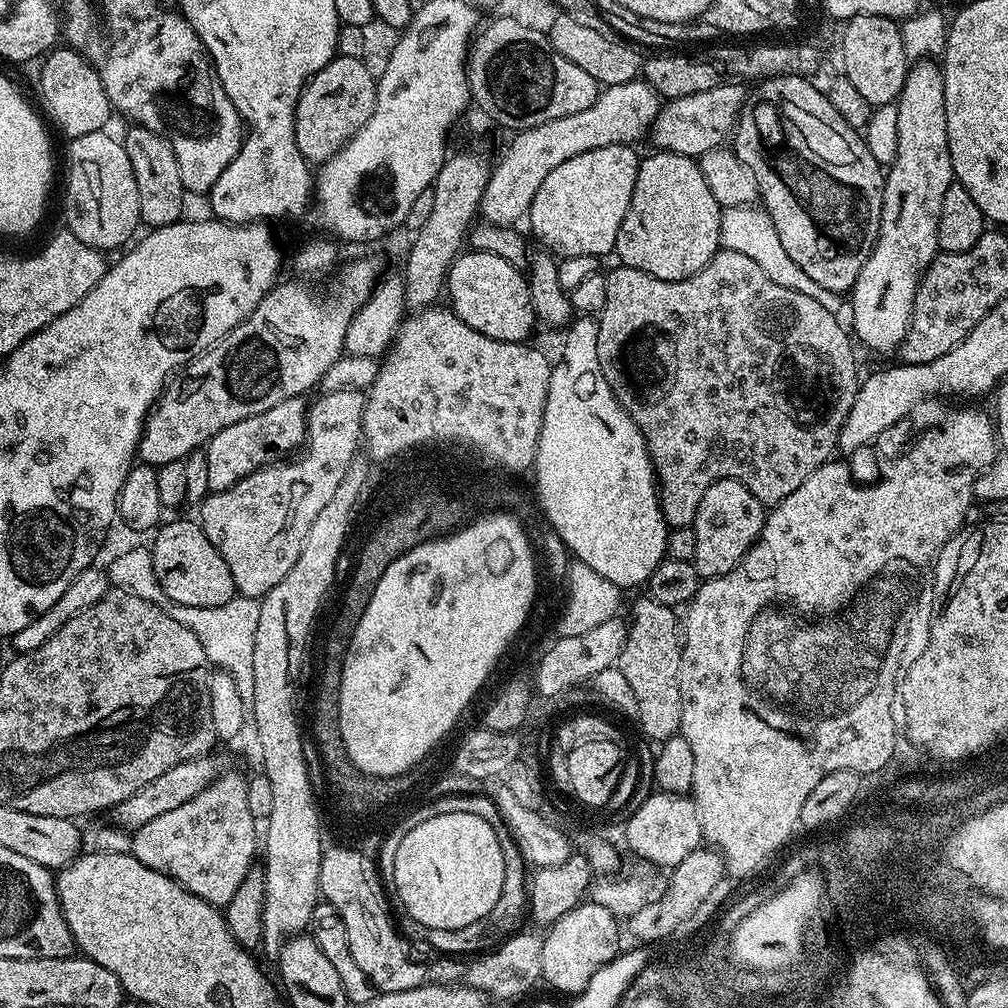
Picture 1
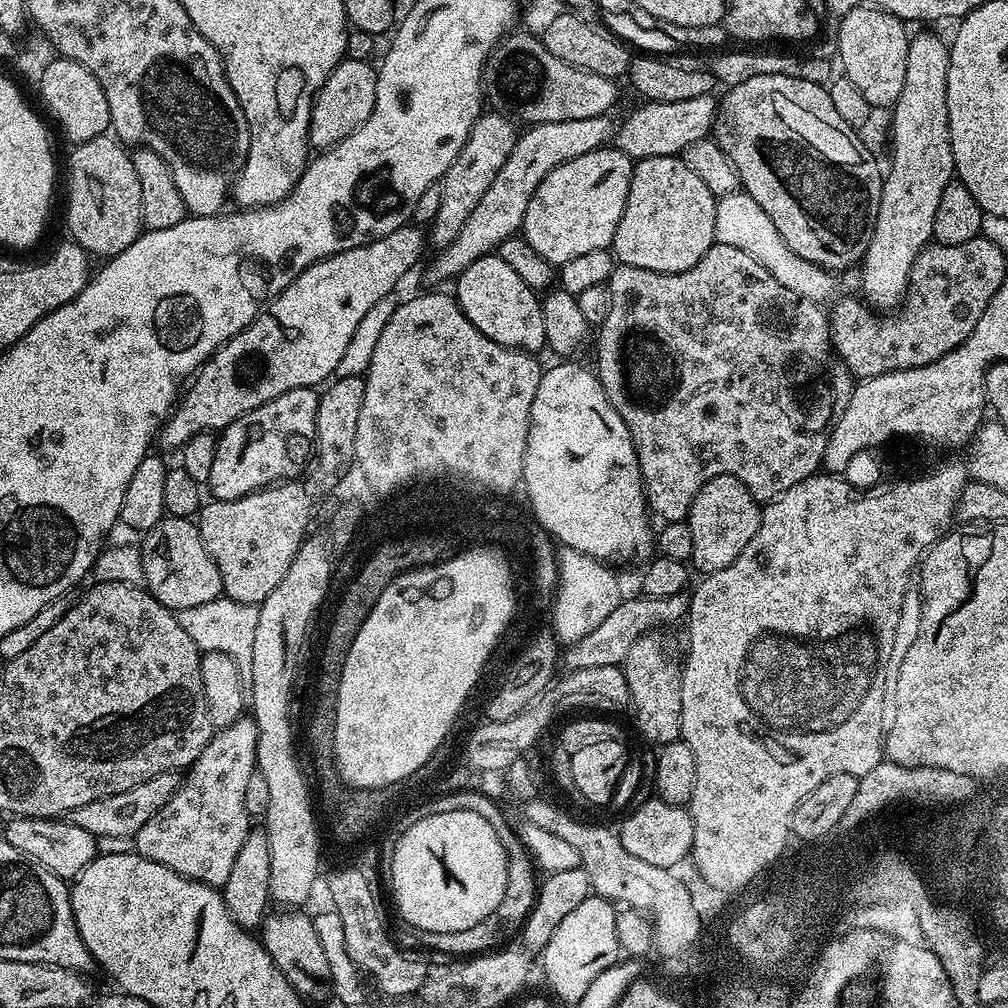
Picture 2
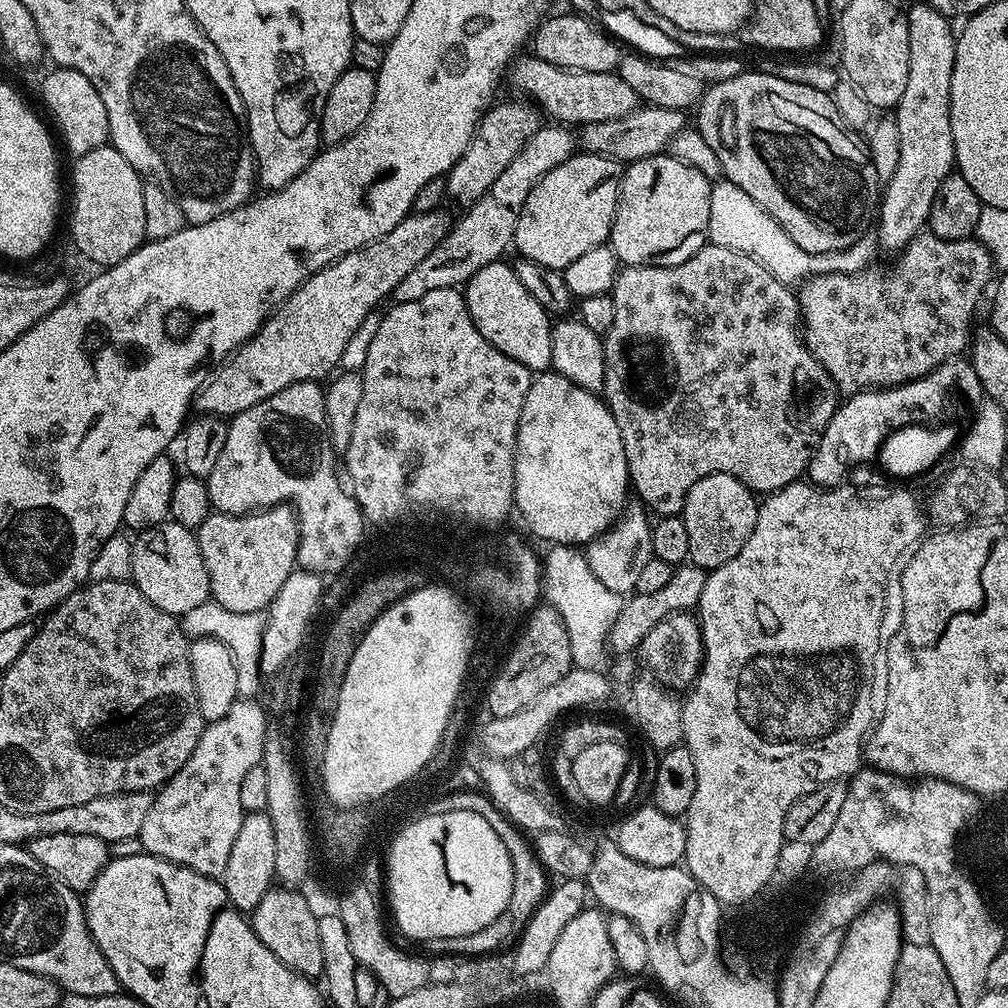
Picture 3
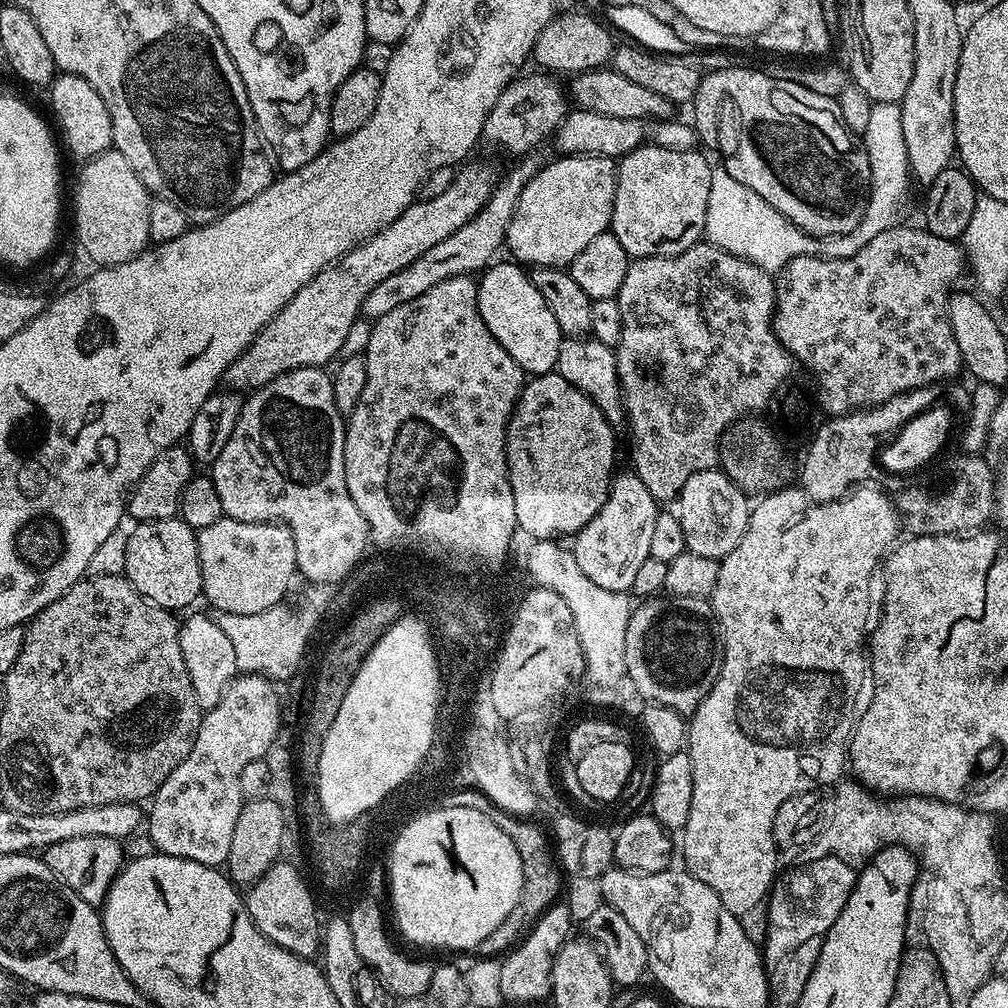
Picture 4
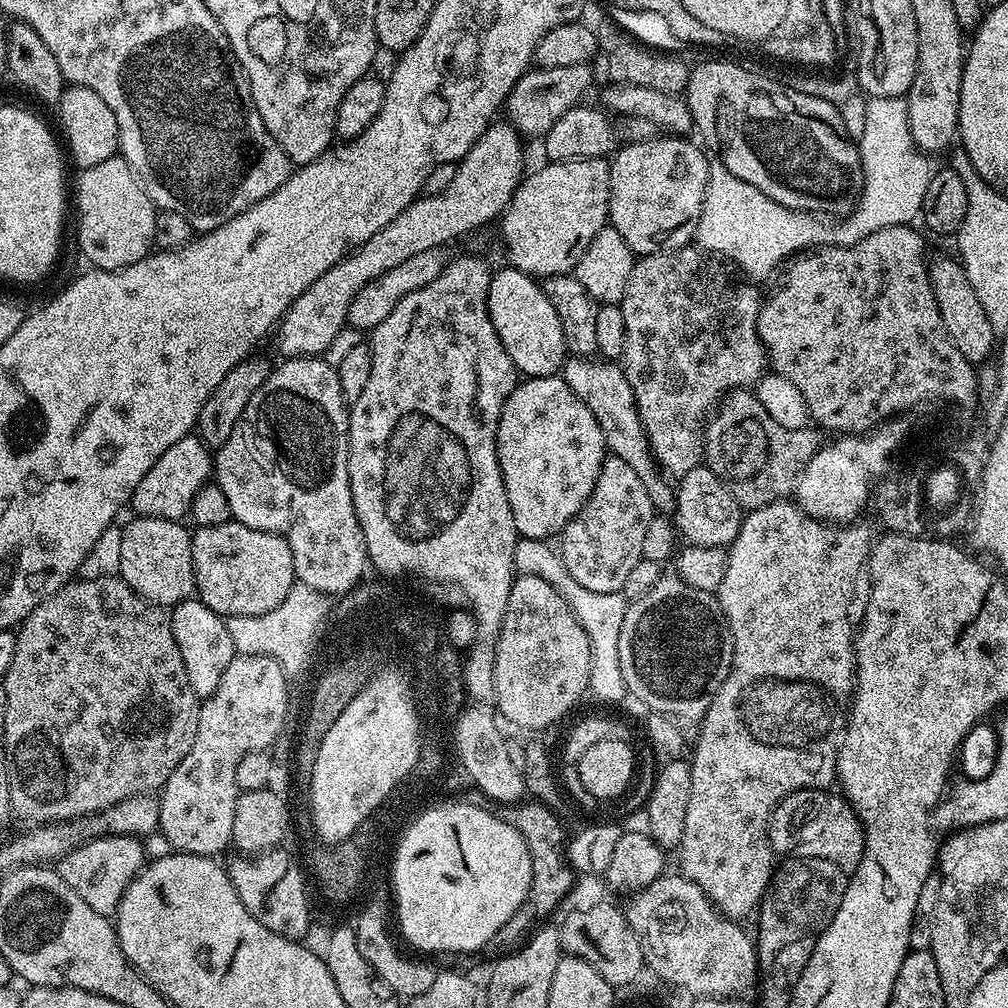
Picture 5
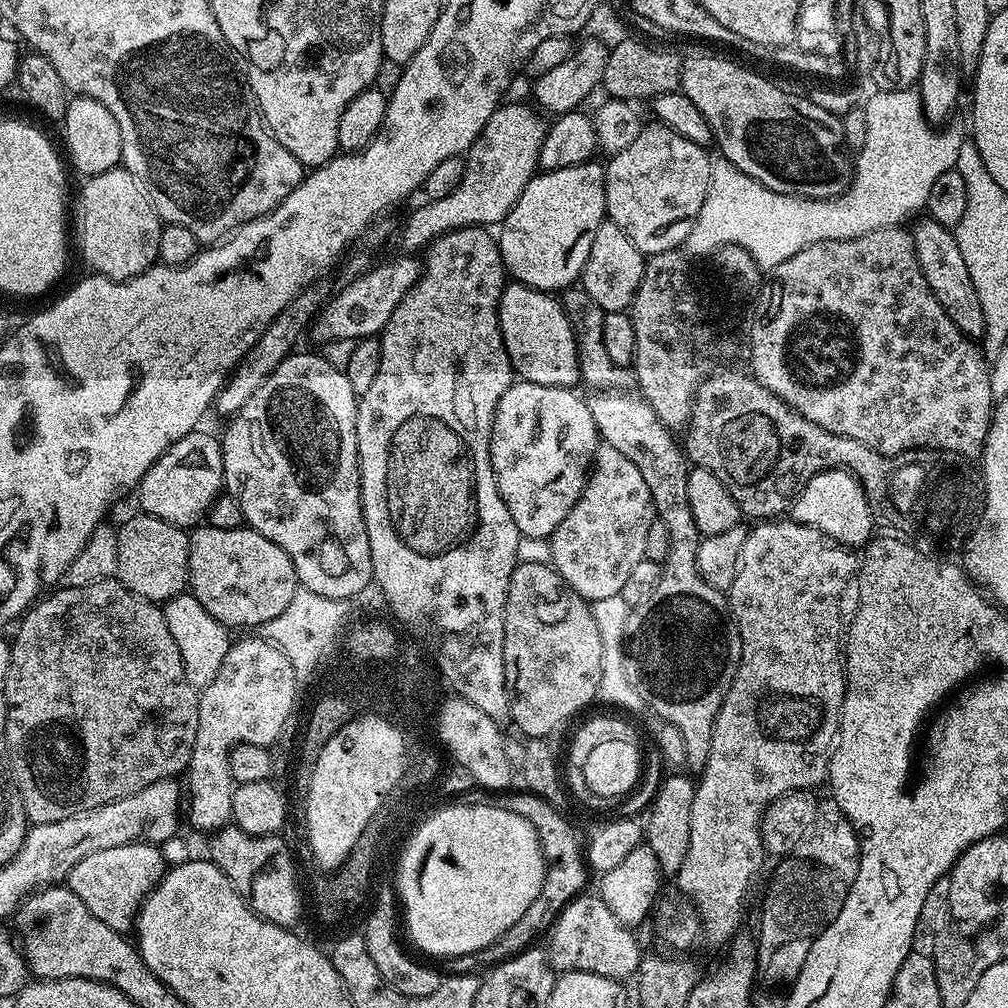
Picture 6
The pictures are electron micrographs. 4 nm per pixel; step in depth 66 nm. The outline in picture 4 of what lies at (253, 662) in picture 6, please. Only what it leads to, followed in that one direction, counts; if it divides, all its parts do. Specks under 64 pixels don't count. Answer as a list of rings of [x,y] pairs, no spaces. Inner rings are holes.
[[[261,674],[237,675],[222,694],[218,706],[207,709],[201,715],[190,754],[186,754],[186,758],[182,758],[182,762],[170,770],[170,778],[166,778],[155,796],[151,797],[152,809],[146,812],[146,835],[154,842],[157,853],[202,862],[211,868],[227,865],[234,826],[246,800],[238,786],[238,778],[242,778],[242,770],[246,770],[250,762],[265,759],[269,755],[267,752],[280,732],[280,722],[281,699],[273,681]]]

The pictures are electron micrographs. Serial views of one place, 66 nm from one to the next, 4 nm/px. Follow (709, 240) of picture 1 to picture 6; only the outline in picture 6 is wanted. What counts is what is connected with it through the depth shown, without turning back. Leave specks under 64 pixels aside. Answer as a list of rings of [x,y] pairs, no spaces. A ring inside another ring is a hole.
[[[652,122],[649,128],[648,125],[641,127],[640,133],[634,142],[630,142],[630,146],[626,146],[626,150],[615,153],[609,159],[612,161],[607,161],[604,169],[604,211],[607,219],[618,225],[645,257],[679,249],[690,234],[710,186],[712,160],[708,154],[694,142],[682,138],[682,134],[665,128],[659,122]]]

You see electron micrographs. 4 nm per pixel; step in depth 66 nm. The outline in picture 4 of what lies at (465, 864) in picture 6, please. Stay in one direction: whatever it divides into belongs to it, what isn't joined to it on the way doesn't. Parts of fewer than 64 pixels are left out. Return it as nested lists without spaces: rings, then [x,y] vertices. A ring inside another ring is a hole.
[[[451,808],[449,812],[435,812],[430,814],[430,818],[417,820],[413,828],[404,831],[404,836],[398,838],[396,844],[397,853],[392,857],[392,875],[390,880],[396,884],[396,904],[391,907],[391,911],[396,916],[396,924],[400,927],[400,932],[412,944],[425,944],[428,948],[472,948],[479,949],[482,938],[492,933],[502,922],[506,922],[506,914],[514,910],[520,903],[522,894],[522,858],[518,858],[518,846],[510,838],[510,834],[502,834],[486,814],[478,814],[478,810],[469,808]]]

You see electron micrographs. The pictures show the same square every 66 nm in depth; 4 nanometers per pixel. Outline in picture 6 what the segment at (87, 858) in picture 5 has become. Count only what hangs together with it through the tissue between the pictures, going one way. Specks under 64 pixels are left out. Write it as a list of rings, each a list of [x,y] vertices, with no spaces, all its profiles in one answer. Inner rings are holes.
[[[157,845],[110,846],[110,850],[94,850],[94,854],[86,854],[86,858],[82,858],[68,872],[66,886],[82,898],[86,910],[90,910],[94,918],[106,922],[110,930],[128,934],[133,931],[141,904],[165,871],[166,865]]]

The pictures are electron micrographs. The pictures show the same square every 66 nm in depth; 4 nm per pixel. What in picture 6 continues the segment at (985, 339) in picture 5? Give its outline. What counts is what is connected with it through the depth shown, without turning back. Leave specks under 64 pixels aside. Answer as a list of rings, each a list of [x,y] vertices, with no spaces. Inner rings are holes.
[[[923,218],[910,228],[913,244],[916,245],[916,257],[922,274],[940,303],[940,311],[947,323],[957,328],[962,335],[969,338],[980,338],[984,335],[982,308],[970,280],[970,274],[963,262],[962,254],[956,245],[956,237],[947,228],[943,228],[931,218]]]

